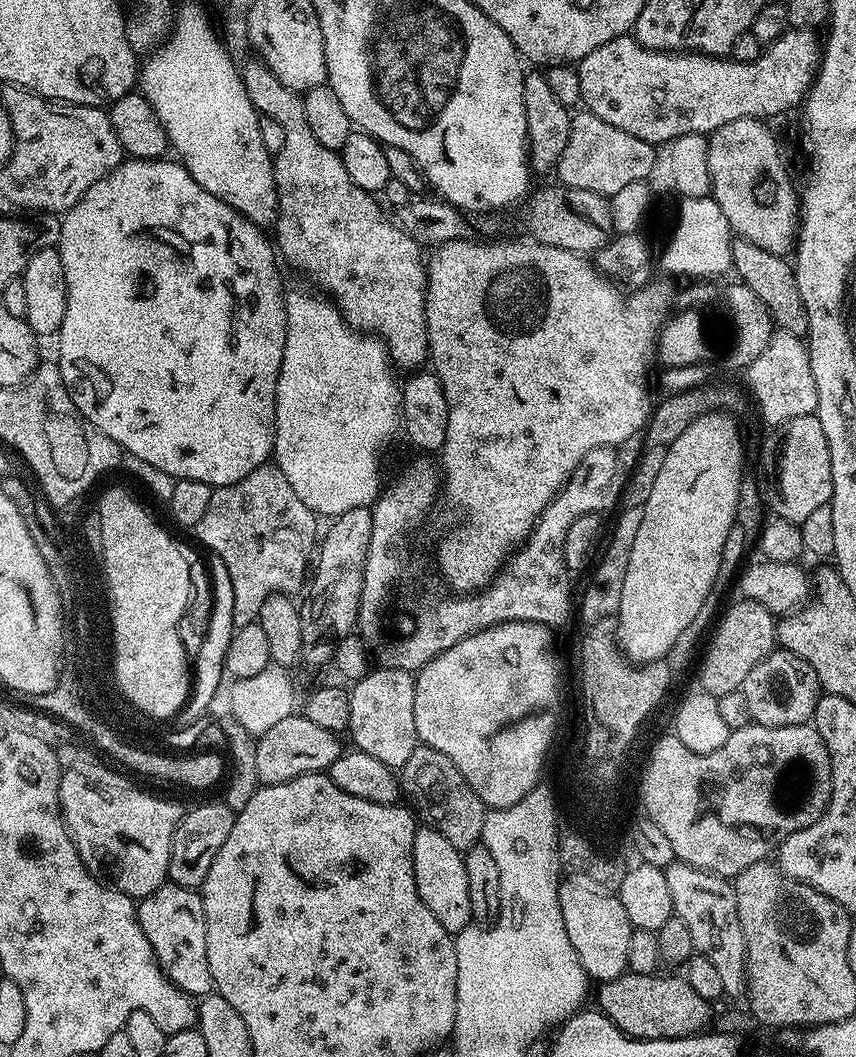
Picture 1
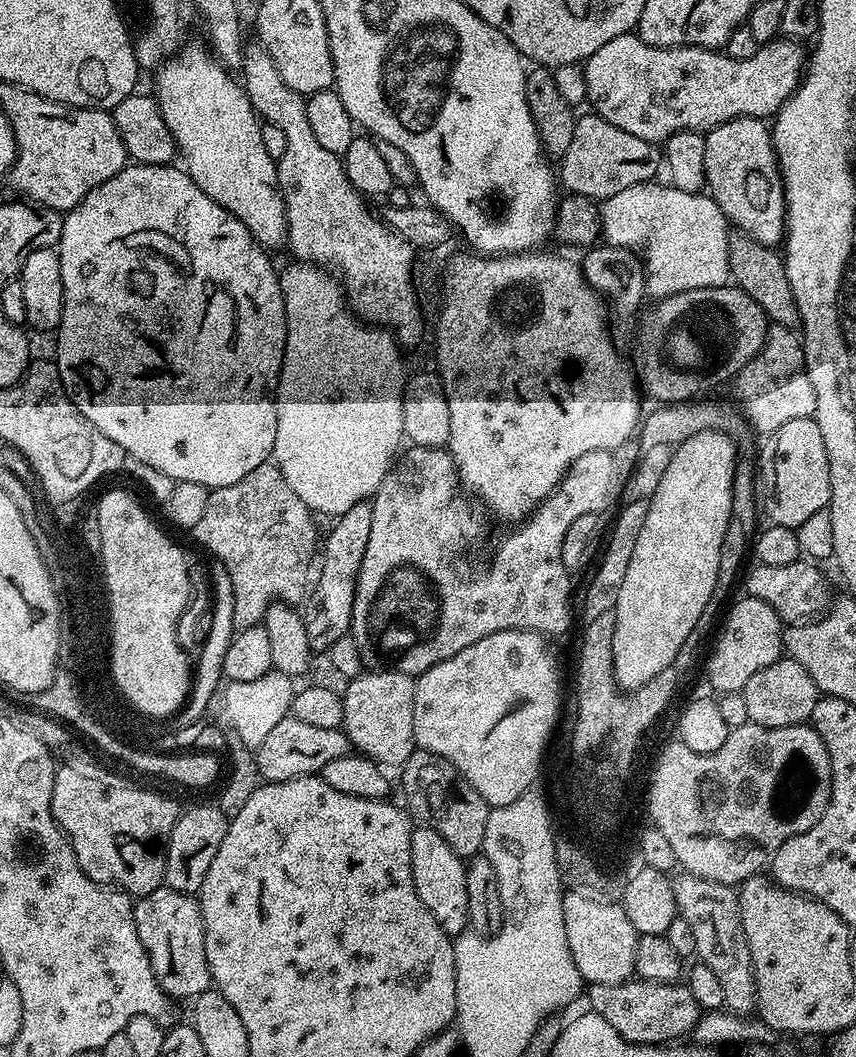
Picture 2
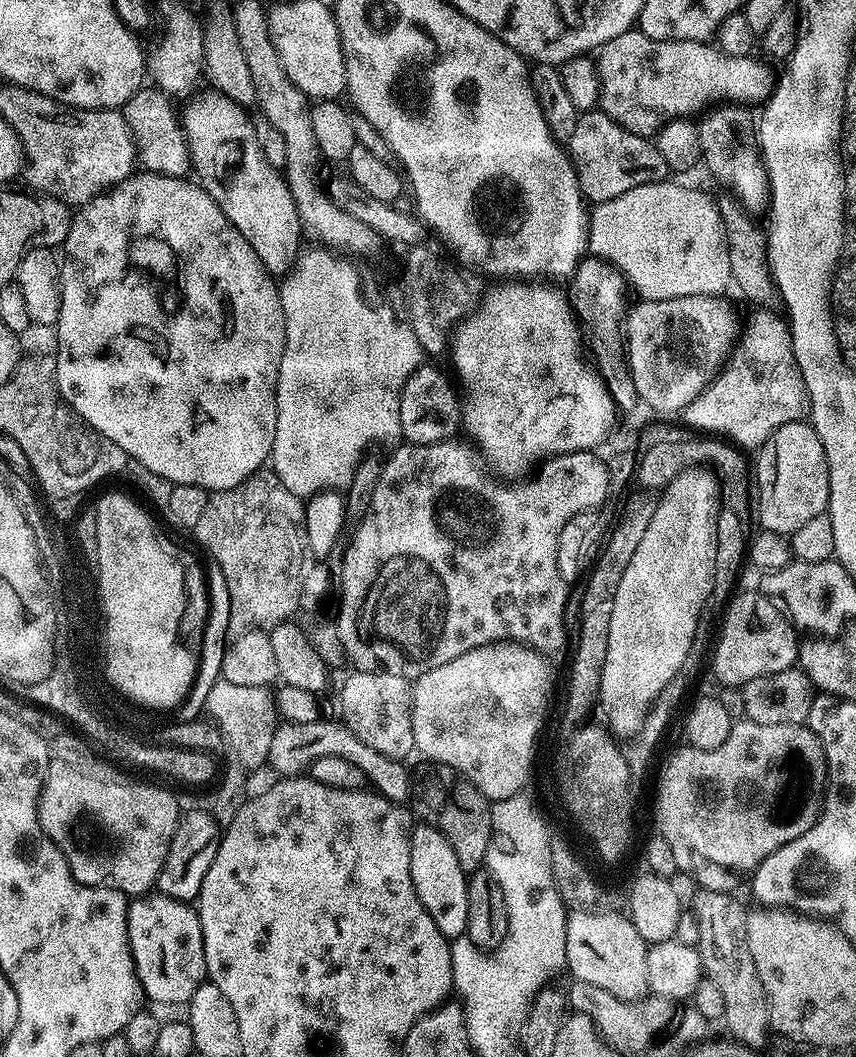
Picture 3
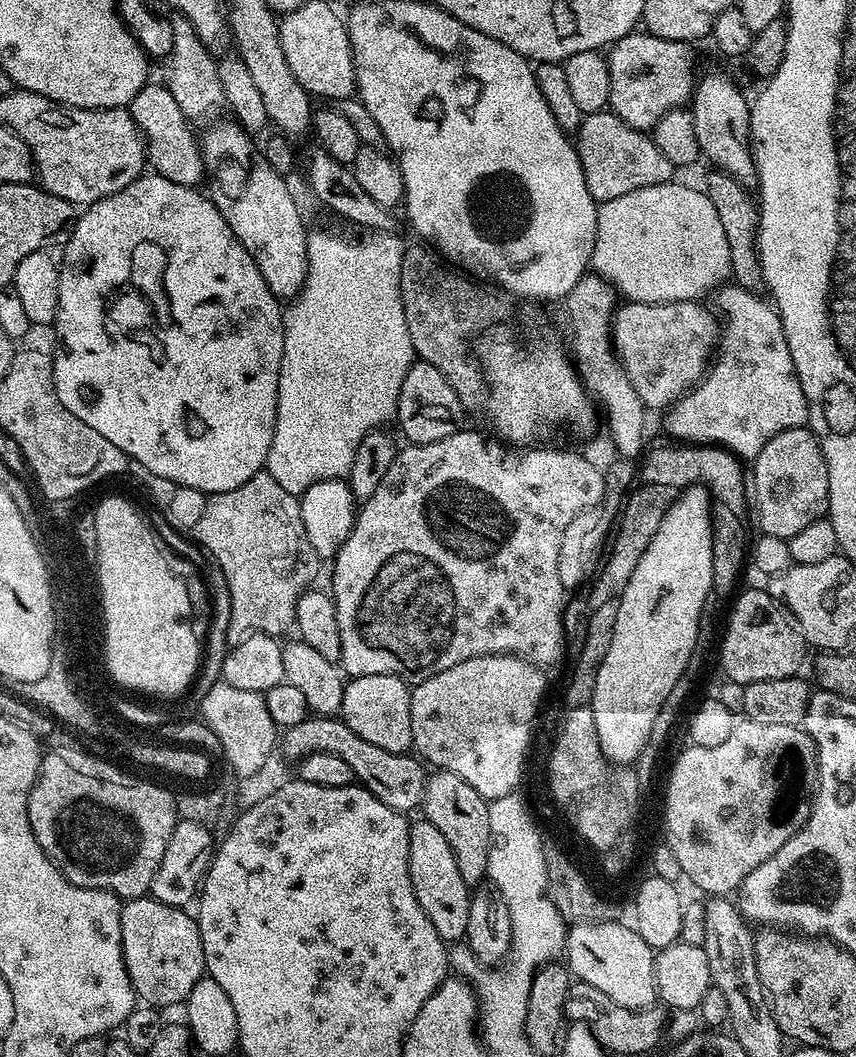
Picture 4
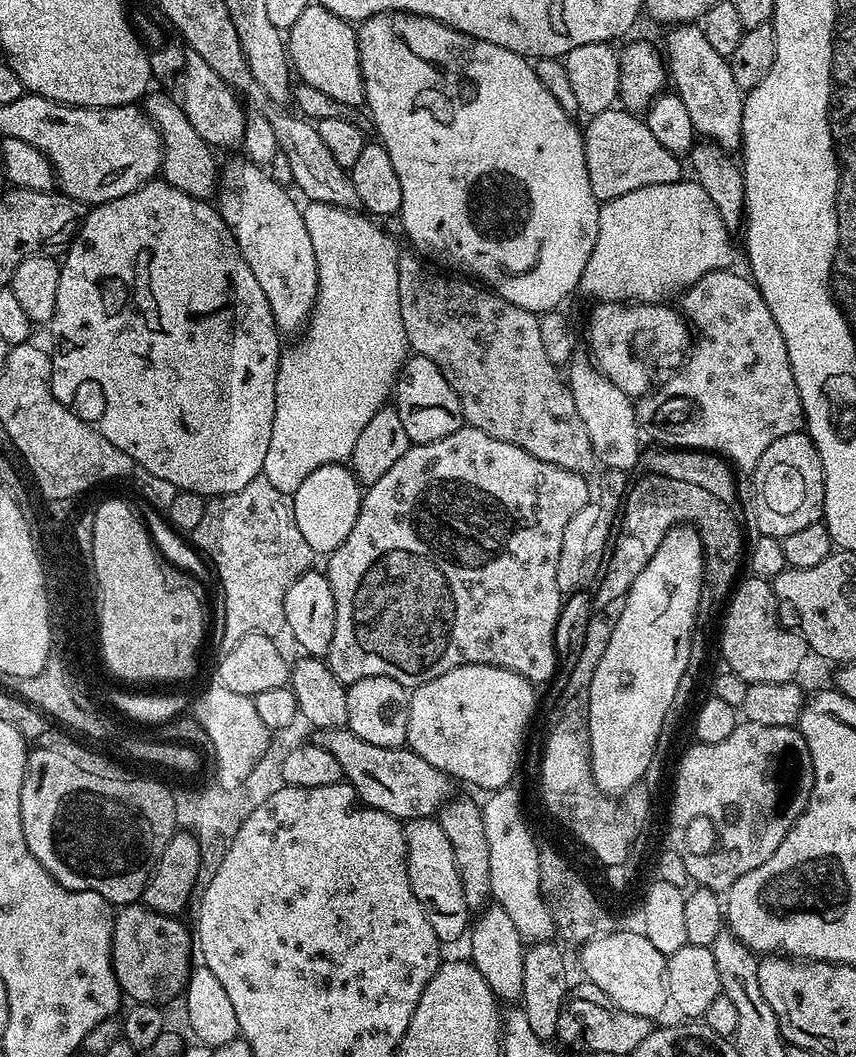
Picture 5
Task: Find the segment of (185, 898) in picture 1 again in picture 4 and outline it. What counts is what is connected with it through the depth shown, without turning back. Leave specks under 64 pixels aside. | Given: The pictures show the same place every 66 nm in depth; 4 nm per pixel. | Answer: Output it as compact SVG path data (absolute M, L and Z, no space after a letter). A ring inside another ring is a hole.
M151 894L125 899L120 917L124 965L137 997L160 1010L171 1004L183 1005L206 972L197 917L183 907L158 902Z

